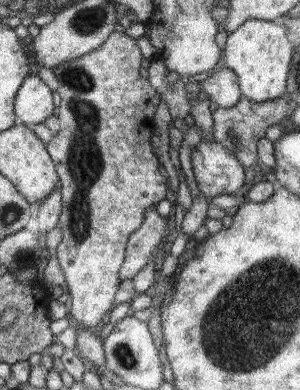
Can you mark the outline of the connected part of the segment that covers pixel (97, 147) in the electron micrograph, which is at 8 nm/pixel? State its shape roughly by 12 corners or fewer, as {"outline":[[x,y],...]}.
{"outline":[[116,29],[52,71],[55,258],[100,338],[129,235],[165,198],[157,91]]}

